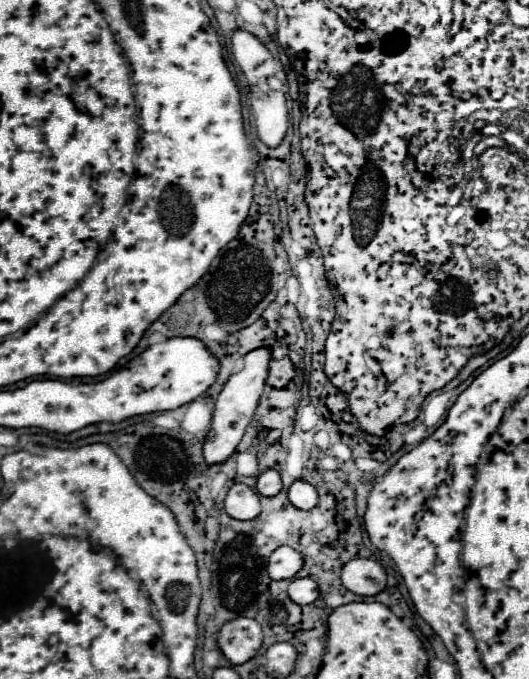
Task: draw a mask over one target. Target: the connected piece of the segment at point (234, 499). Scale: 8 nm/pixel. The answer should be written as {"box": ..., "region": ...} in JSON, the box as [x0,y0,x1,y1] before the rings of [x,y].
{"box":[224,483,260,521],"region":[[[244,483],[232,485],[232,489],[226,495],[224,505],[226,505],[228,515],[234,519],[240,519],[240,521],[248,521],[248,519],[254,519],[256,515],[260,515],[258,493]]]}

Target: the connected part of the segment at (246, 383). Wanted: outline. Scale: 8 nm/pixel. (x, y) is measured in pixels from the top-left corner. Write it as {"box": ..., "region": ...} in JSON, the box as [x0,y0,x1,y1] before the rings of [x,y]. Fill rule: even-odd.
{"box":[204,347,272,463],"region":[[[260,347],[260,349],[246,353],[244,355],[244,369],[230,375],[230,379],[226,381],[224,389],[220,391],[220,395],[216,399],[212,427],[210,427],[210,431],[206,435],[206,443],[204,443],[206,463],[224,463],[236,451],[236,445],[240,443],[244,429],[252,421],[254,411],[258,407],[258,401],[260,401],[260,395],[264,391],[270,357],[272,357],[272,351],[268,347]]]}

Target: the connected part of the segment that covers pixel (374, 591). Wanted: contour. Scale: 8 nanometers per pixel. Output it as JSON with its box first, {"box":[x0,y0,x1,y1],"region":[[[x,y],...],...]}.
{"box":[342,559,386,595],"region":[[[352,559],[342,567],[342,583],[356,595],[378,595],[386,587],[386,571],[372,559]]]}

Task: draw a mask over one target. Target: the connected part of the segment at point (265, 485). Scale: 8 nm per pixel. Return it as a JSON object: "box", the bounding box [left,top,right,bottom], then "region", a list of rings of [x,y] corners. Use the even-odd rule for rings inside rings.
{"box":[256,469,282,497],"region":[[[268,469],[268,471],[260,473],[256,479],[256,489],[260,495],[266,495],[266,497],[278,495],[282,491],[282,479],[280,479],[278,471]]]}

